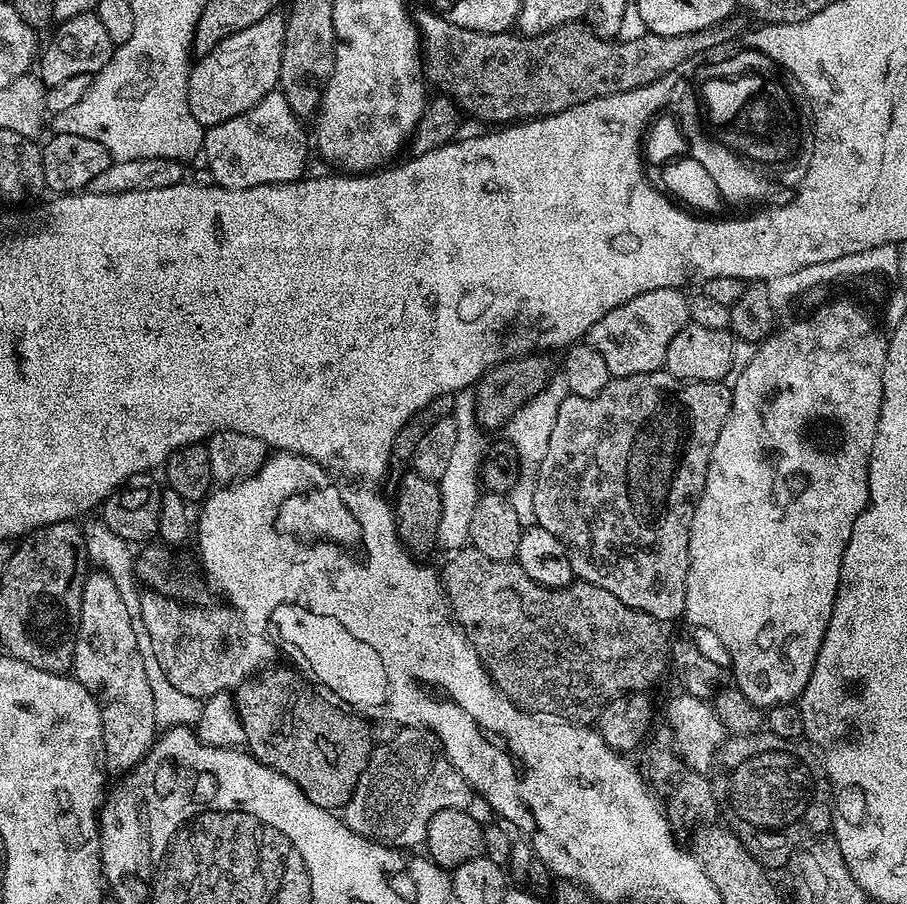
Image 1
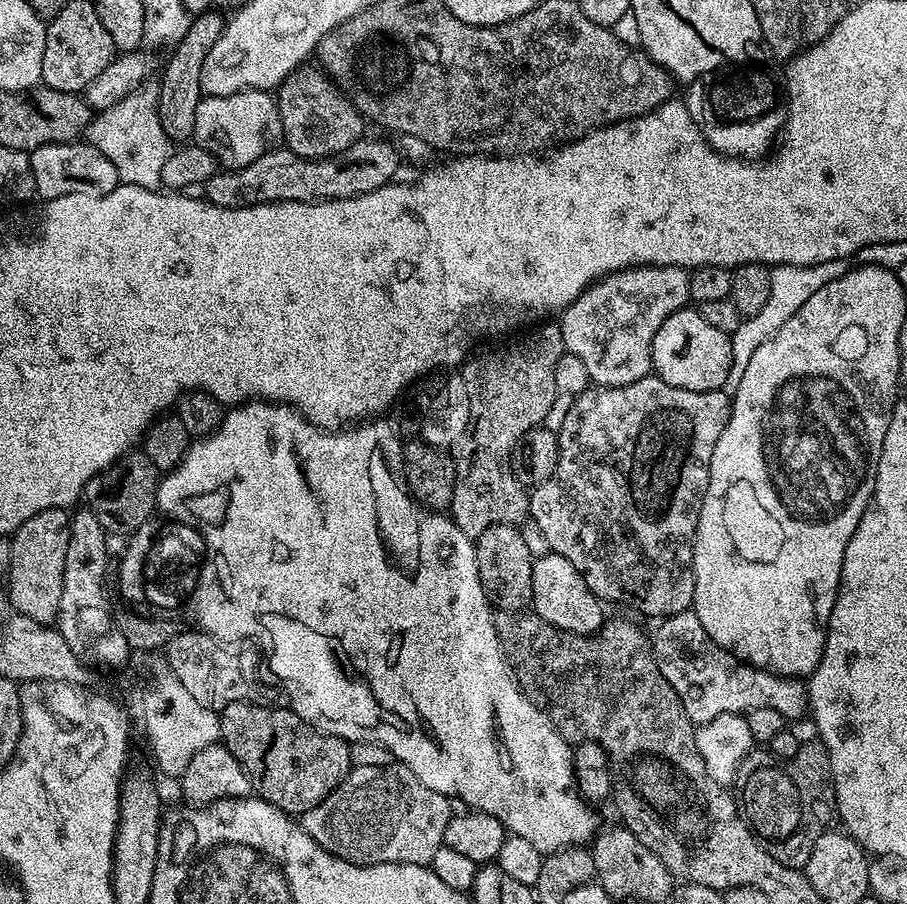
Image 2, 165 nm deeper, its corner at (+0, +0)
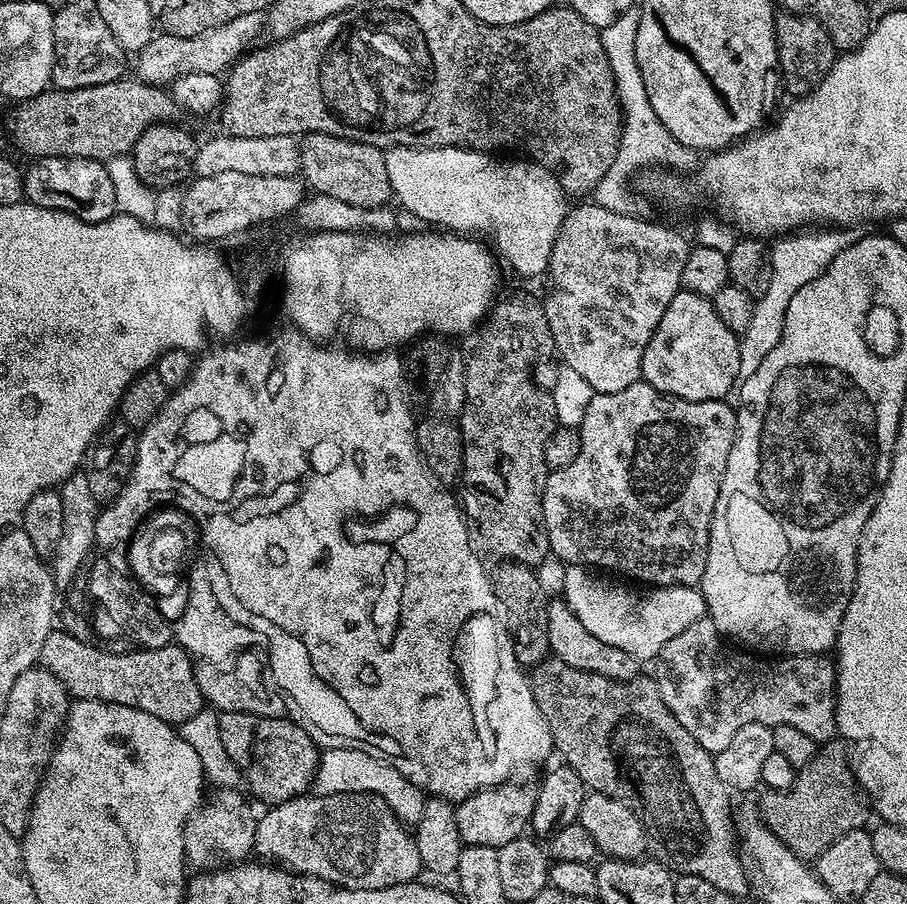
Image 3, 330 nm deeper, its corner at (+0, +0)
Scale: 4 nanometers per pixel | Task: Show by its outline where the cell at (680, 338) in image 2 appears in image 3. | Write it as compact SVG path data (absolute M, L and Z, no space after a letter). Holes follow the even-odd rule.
M681 290L674 298L674 302L670 302L670 306L666 306L666 314L662 314L662 322L658 322L658 330L654 330L654 338L650 338L650 342L646 346L646 354L642 354L642 370L640 371L640 375L643 383L654 386L654 390L665 392L667 396L677 396L678 398L686 398L687 400L722 400L729 395L727 392L732 387L732 391L737 387L739 365L740 341L737 333L732 332L730 326L726 326L726 322L722 322L722 318L718 318L711 299L706 296L699 296L693 292Z

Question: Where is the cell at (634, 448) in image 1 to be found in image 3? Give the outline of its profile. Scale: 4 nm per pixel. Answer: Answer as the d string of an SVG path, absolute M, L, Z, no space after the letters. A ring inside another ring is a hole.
M637 382L626 386L626 390L618 390L618 394L602 394L597 392L590 398L590 406L586 406L586 415L579 426L580 449L578 458L570 462L570 466L549 471L542 498L544 525L548 535L548 546L551 555L563 560L569 566L579 566L593 570L603 570L608 574L619 574L632 582L644 586L669 588L670 586L697 587L706 574L706 558L710 542L710 522L714 518L714 506L718 502L718 490L722 478L726 474L726 462L730 458L730 450L736 437L737 409L722 400L687 400L677 396L667 396L665 392L654 390L654 386Z

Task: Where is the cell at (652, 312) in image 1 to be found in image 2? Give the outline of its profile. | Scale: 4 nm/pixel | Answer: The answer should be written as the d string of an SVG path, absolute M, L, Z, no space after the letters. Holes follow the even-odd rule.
M649 264L646 268L623 268L621 272L614 272L611 276L606 276L602 280L597 280L595 284L591 284L577 300L570 302L570 306L559 313L558 323L562 330L564 351L574 354L574 358L580 359L585 364L586 374L590 374L593 385L601 388L613 388L614 386L626 386L630 382L638 382L638 378L649 375L653 371L652 347L654 346L654 334L658 334L658 330L662 327L662 322L666 322L666 318L670 318L670 314L674 314L679 308L685 307L689 303L689 300L689 269L679 268L678 266L654 266L653 264Z

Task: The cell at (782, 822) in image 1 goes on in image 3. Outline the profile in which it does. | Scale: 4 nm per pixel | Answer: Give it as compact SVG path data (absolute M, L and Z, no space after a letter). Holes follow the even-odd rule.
M843 739L823 741L816 749L815 758L805 768L797 771L796 781L794 786L790 786L790 790L765 791L764 797L760 800L760 808L758 807L760 819L795 856L799 856L805 862L815 861L817 856L824 853L826 846L842 838L842 834L850 834L850 830L858 830L867 825L870 808L862 795L860 785L856 782L856 773L850 763L850 756L848 760L848 751L850 751L849 745Z

